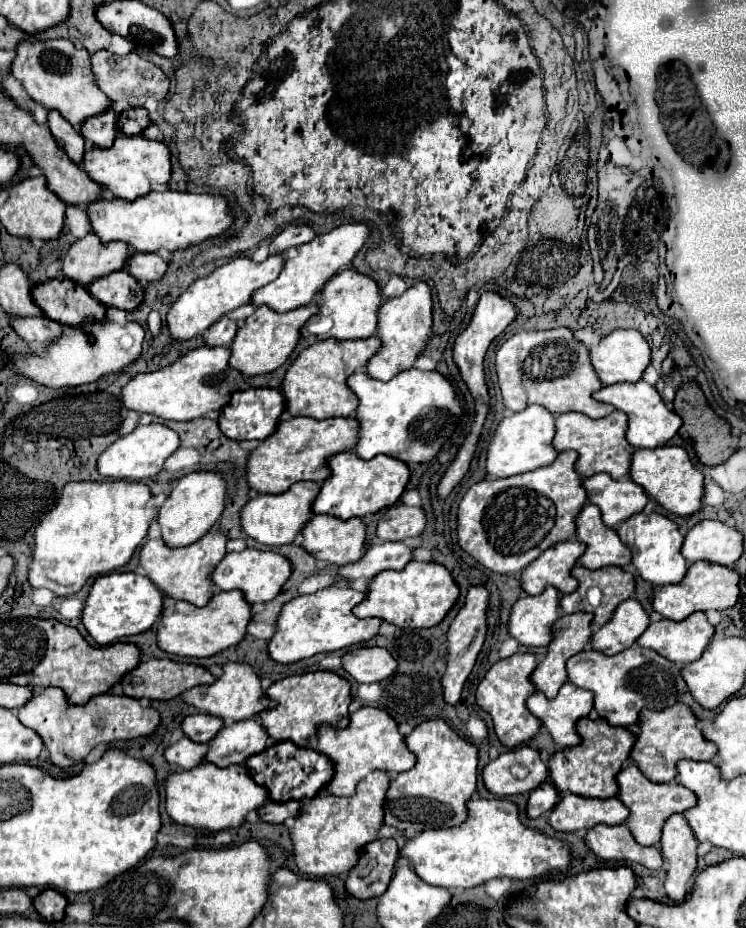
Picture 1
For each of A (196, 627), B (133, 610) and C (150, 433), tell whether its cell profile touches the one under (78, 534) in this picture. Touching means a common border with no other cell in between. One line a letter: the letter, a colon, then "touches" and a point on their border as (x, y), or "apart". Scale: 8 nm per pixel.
A: apart
B: touches (105, 573)
C: touches (124, 479)

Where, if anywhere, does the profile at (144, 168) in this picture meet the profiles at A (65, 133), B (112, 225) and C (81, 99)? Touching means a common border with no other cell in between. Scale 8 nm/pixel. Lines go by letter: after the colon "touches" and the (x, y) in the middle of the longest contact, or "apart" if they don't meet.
A: touches (83, 155)
B: touches (128, 199)
C: apart

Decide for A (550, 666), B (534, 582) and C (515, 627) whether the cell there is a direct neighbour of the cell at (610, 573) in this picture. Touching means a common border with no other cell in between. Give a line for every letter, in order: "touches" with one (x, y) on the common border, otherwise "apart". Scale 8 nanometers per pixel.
A: touches (582, 611)
B: touches (574, 578)
C: touches (559, 604)

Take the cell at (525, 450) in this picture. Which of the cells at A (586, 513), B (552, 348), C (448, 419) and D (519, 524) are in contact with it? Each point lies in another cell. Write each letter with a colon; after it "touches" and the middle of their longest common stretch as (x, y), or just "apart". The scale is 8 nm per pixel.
A: apart
B: touches (534, 404)
C: apart
D: touches (524, 471)

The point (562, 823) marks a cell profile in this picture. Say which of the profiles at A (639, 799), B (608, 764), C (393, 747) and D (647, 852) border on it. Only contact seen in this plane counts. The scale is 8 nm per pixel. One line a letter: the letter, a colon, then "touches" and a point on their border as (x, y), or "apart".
A: touches (624, 808)
B: touches (587, 797)
C: apart
D: touches (606, 824)

